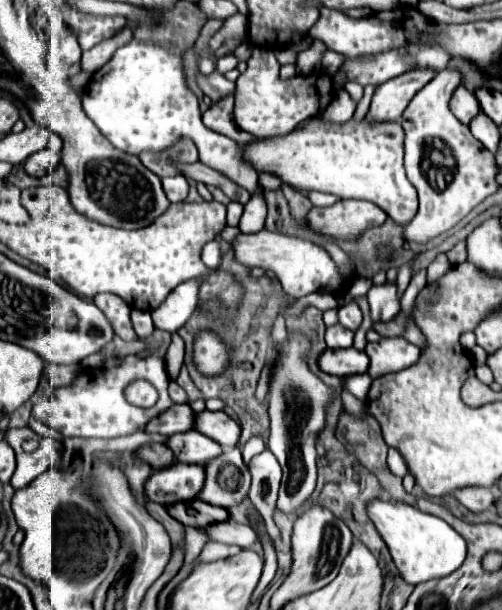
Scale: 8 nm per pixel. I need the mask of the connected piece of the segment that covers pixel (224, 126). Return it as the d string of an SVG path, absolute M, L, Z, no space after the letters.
M228 94L224 96L220 102L214 102L206 112L204 112L204 124L212 130L216 130L218 134L224 134L228 138L232 138L234 142L238 142L240 146L252 142L252 134L240 130L234 122L234 114L232 114L232 108L234 108L234 96Z

